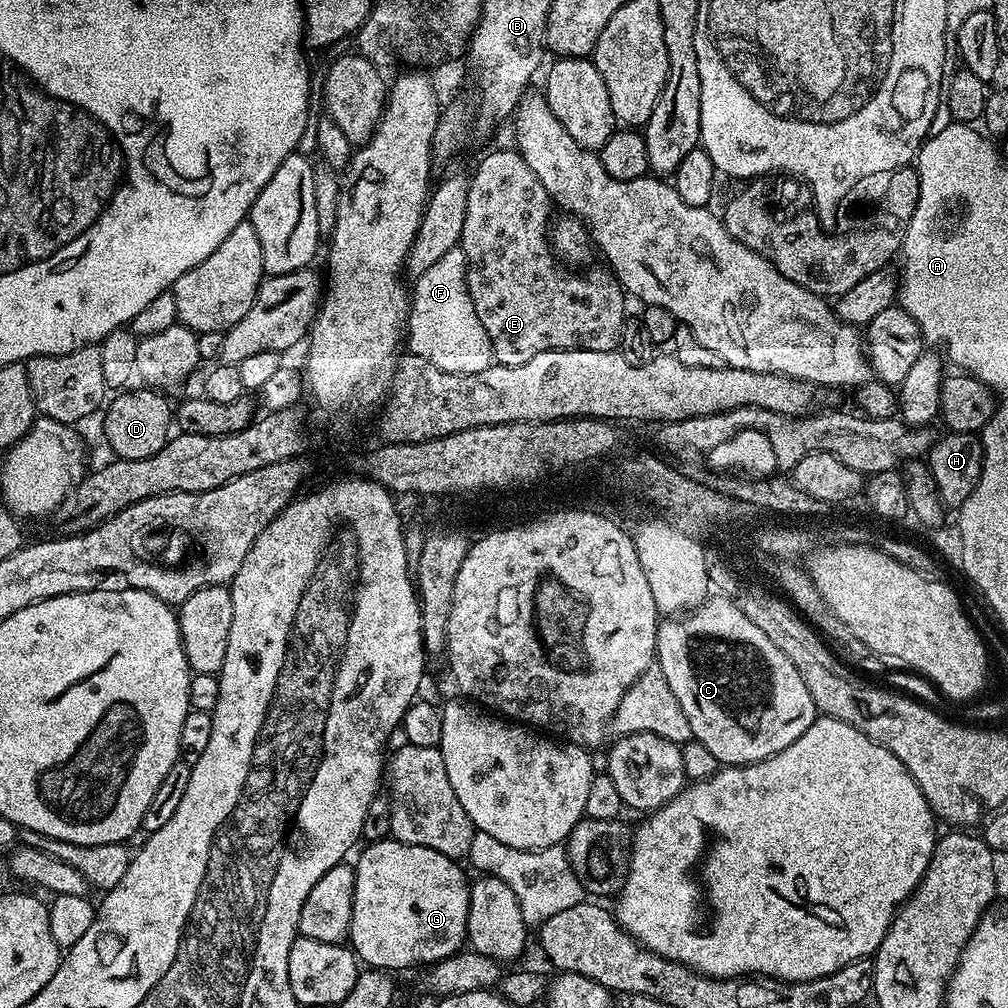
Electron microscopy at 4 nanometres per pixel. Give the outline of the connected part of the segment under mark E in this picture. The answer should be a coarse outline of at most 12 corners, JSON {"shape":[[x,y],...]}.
{"shape":[[515,150],[471,173],[458,245],[495,363],[617,351],[626,293],[552,255]]}

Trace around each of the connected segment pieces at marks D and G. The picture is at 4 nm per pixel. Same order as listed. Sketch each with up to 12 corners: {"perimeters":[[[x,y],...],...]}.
{"perimeters":[[[147,386],[103,409],[121,460],[156,455],[174,432],[174,404]],[[401,840],[355,861],[367,967],[431,966],[468,938],[470,880]]]}

